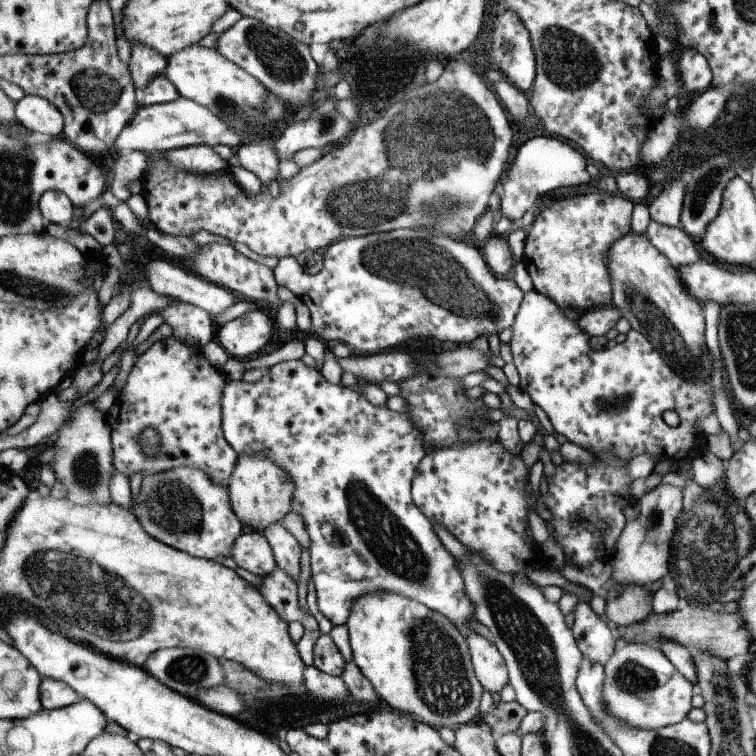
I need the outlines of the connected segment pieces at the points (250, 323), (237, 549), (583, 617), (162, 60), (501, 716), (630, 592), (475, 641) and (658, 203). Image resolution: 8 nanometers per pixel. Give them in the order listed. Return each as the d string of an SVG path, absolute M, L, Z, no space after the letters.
M258 308L216 329L216 339L225 347L228 355L241 360L262 354L263 350L273 342L273 334L275 334L275 320Z
M246 529L245 534L235 542L231 557L239 570L247 569L263 578L273 574L273 570L278 567L269 540L259 531Z
M589 603L575 604L572 630L578 649L587 660L603 665L611 657L615 644L613 632L607 628L605 618L600 618L591 610Z
M143 44L132 46L129 68L136 89L145 88L153 78L161 76L167 65L168 57L159 54L157 50Z
M517 699L510 703L499 701L491 714L486 716L486 723L496 734L519 733L521 722L528 713L528 710Z
M613 578L604 599L606 619L618 628L641 622L652 612L652 593L637 584L619 584Z
M481 634L466 637L477 678L487 692L499 693L510 684L509 670L496 644Z
M681 178L679 179L667 180L657 198L648 205L648 213L653 221L665 224L665 226L679 228L685 188Z

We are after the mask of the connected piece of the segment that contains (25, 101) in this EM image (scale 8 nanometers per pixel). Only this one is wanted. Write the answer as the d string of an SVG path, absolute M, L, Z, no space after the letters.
M24 95L16 102L16 118L29 131L53 138L63 137L65 119L62 110L39 95Z

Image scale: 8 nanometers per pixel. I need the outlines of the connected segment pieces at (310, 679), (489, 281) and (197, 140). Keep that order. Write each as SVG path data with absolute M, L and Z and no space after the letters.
M307 665L304 676L308 692L318 699L332 702L349 698L350 690L343 677L327 674L315 665Z
M425 228L395 229L386 233L344 238L326 249L323 255L324 266L319 274L310 275L306 270L303 270L303 265L298 261L298 257L283 257L279 264L275 266L274 275L281 286L290 289L310 310L311 332L313 334L323 340L324 343L335 341L348 344L356 353L362 355L379 354L379 352L397 348L411 338L437 338L444 346L452 347L461 343L473 345L472 341L476 338L489 338L493 334L499 334L502 330L512 328L526 296L524 290L516 283L516 279L507 280L507 278L495 278L493 276L493 271L487 264L485 254L477 243L439 236L439 234L433 234L431 230L425 230Z
M181 97L177 102L141 106L133 121L113 144L113 148L120 153L139 150L154 154L197 145L227 145L238 149L242 144L241 130L235 130L229 122L219 120L219 116L213 114L209 108L193 102L190 98Z

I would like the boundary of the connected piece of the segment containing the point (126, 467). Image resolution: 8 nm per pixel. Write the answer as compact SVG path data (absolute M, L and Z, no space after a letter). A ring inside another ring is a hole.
M174 336L152 344L136 359L135 366L129 372L127 384L121 390L123 391L121 409L122 406L127 408L128 413L116 411L109 413L112 421L112 446L114 447L116 469L128 477L139 473L142 478L145 478L147 474L151 476L151 474L167 472L167 470L181 468L181 466L187 466L187 468L195 466L195 468L201 468L210 474L211 480L215 484L230 488L229 481L235 472L235 466L238 465L240 456L226 439L223 430L223 390L229 382L231 380L227 378L227 374L223 374L223 370L216 367L210 358L207 358L204 346L189 346ZM147 428L155 428L161 436L159 456L147 456L147 454L137 452L139 438L141 438L143 430L147 430Z

